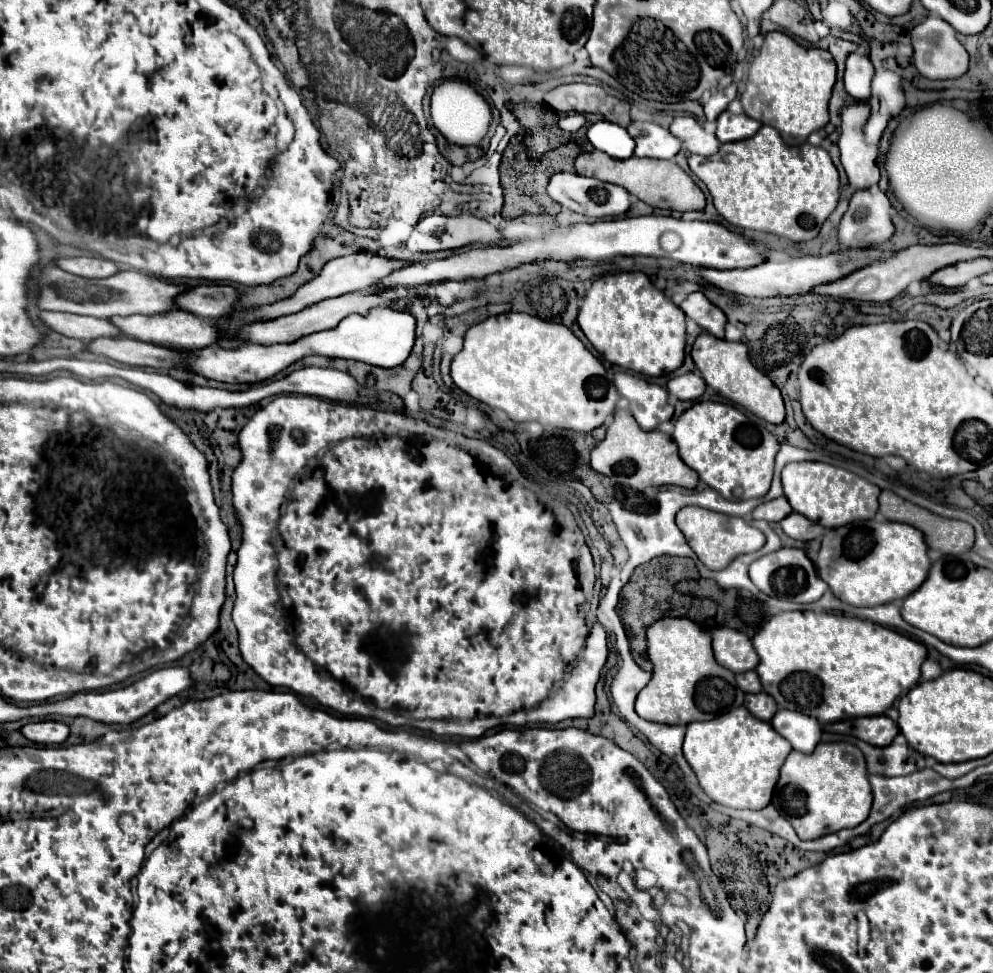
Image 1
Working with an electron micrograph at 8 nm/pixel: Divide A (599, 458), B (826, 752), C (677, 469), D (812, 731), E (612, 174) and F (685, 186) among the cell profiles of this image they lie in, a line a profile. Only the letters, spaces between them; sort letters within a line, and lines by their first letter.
A C
B
D
E F

